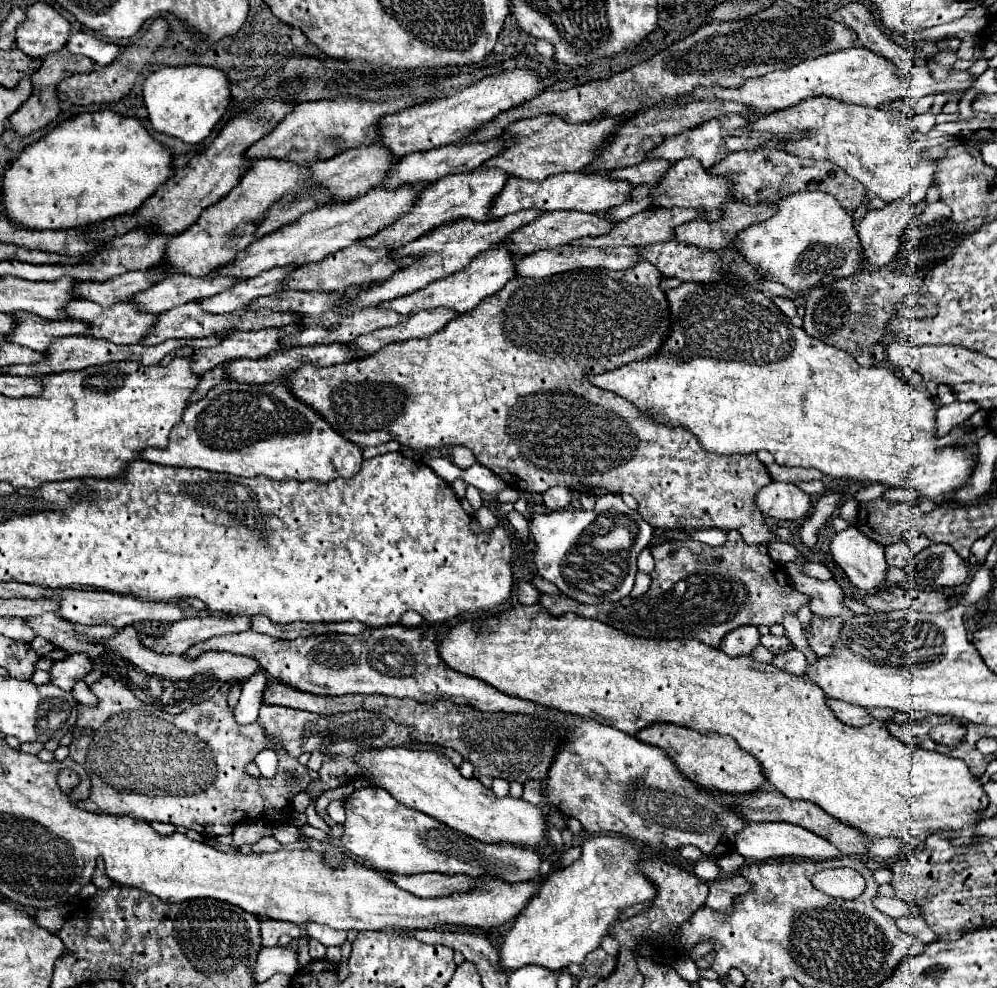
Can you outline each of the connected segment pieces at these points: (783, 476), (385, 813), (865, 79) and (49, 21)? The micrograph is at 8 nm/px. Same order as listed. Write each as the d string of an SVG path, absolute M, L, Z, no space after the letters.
M772 463L766 467L768 473L772 475L774 481L784 481L784 483L798 483L798 481L816 481L822 479L824 475L818 473L816 469L794 469L794 467L786 467L786 465L778 465Z
M376 785L356 789L346 801L346 823L344 835L340 837L340 845L358 861L374 867L384 875L414 875L414 873L468 873L472 877L478 875L494 875L502 877L508 883L530 881L538 877L540 857L534 849L522 849L514 845L486 845L482 841L474 841L464 833L442 825L430 815L408 809L406 805L394 801L394 797Z
M854 47L854 49L842 49L842 51L826 53L826 55L820 55L816 59L800 61L800 65L794 65L786 71L766 73L764 77L746 81L738 89L700 87L700 89L694 91L694 99L708 99L708 101L730 99L730 101L744 103L744 105L756 109L756 115L748 115L748 119L754 121L754 119L760 117L760 113L788 109L788 107L792 107L792 105L796 105L804 99L818 97L818 95L840 99L840 101L846 101L846 103L866 105L866 107L876 107L876 105L890 103L890 101L896 101L896 99L918 101L922 97L936 97L936 95L944 95L946 99L962 97L968 89L974 87L976 79L978 77L972 75L970 71L950 69L948 77L944 81L938 81L938 79L932 77L926 59L918 59L912 67L910 79L902 79L902 77L898 77L896 65L890 59L870 51L866 47Z
M34 3L26 9L26 21L16 31L16 45L30 57L44 57L62 51L70 37L70 21L48 3Z

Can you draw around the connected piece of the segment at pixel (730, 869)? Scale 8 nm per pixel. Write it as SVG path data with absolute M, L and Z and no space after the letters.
M728 853L726 857L720 857L716 863L726 875L736 875L736 873L740 873L740 869L744 867L746 861L738 853Z

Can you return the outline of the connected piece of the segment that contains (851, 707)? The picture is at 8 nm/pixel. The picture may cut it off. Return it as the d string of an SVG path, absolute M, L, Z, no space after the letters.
M828 699L828 707L834 711L834 715L852 727L864 727L868 723L874 721L874 717L870 715L870 711L862 705L854 705L854 703L846 703L840 699Z

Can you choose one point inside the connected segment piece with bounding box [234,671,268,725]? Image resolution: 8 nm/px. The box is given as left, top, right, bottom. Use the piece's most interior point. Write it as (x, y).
(246, 711)

